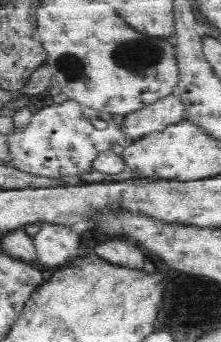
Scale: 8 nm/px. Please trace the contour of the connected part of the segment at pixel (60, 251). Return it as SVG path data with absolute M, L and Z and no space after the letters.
M44 223L33 236L35 260L32 264L41 271L57 270L71 258L77 258L81 240L81 235L73 227Z

